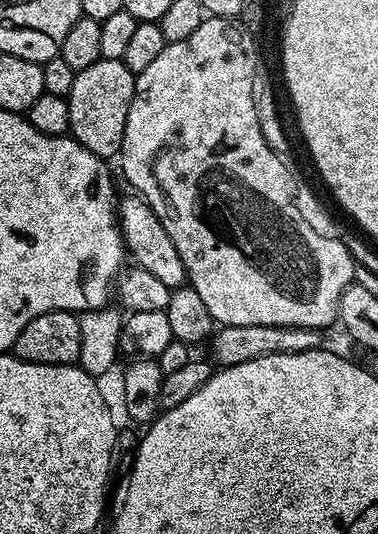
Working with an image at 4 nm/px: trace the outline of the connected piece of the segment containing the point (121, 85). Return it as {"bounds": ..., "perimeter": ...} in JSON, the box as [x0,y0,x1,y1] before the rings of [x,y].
{"bounds":[67,59,135,161],"perimeter":[[[100,59],[95,61],[95,65],[87,65],[87,69],[77,72],[75,77],[75,85],[71,85],[71,93],[67,96],[69,101],[69,129],[72,138],[76,139],[78,143],[84,145],[91,153],[95,153],[98,159],[104,159],[106,161],[112,160],[113,155],[116,156],[120,152],[123,145],[123,133],[127,129],[127,113],[131,109],[131,101],[133,100],[133,85],[135,82],[134,72],[127,69],[127,65],[120,59]]]}

